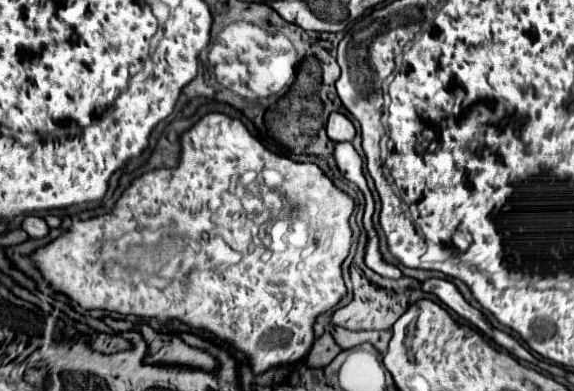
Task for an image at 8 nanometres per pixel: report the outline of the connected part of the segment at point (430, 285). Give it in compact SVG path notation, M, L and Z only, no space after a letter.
M433 277L433 279L423 281L421 289L423 289L425 293L433 293L433 295L437 295L447 307L451 307L457 315L461 315L461 299L463 299L463 295L459 293L459 289L457 289L451 281Z

